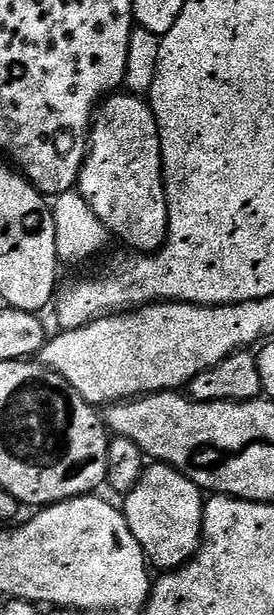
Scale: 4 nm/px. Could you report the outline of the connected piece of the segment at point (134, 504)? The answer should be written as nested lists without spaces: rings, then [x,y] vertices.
[[[151,462],[143,470],[142,476],[134,482],[134,488],[124,496],[124,503],[126,503],[124,514],[128,521],[128,529],[132,529],[132,537],[136,537],[140,549],[155,568],[158,566],[162,567],[161,569],[177,569],[194,558],[202,543],[204,492],[187,475],[181,475],[167,463]]]

